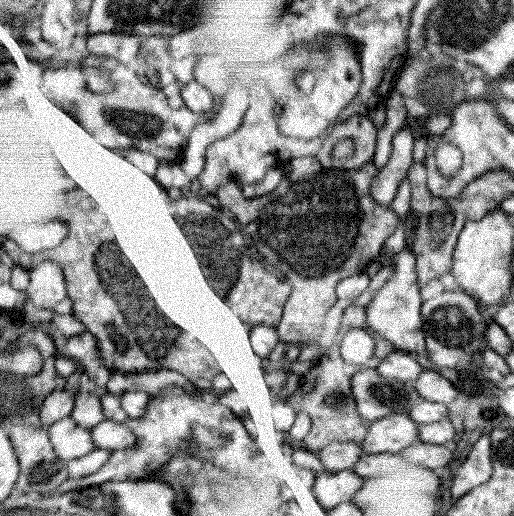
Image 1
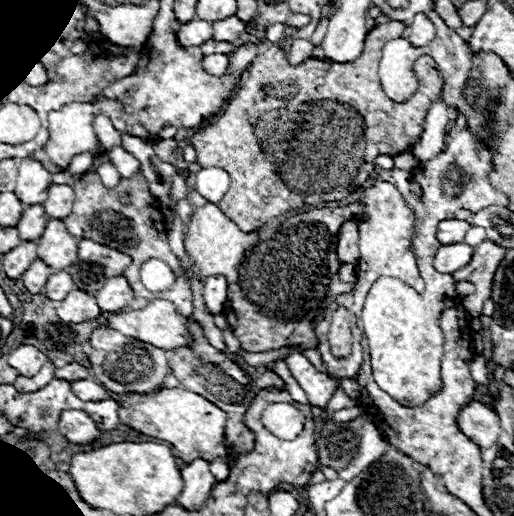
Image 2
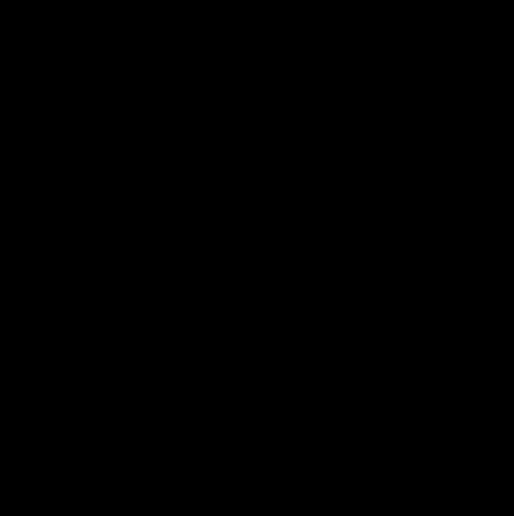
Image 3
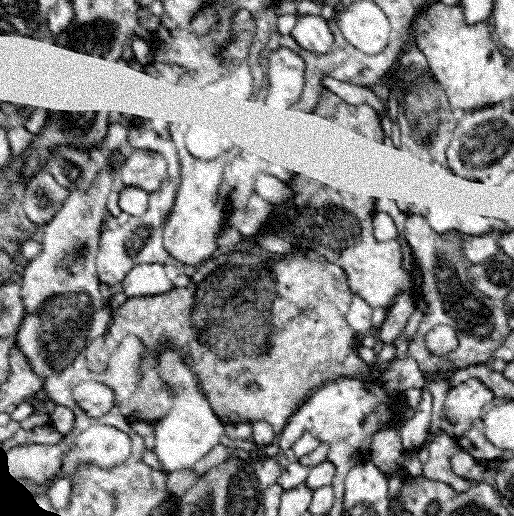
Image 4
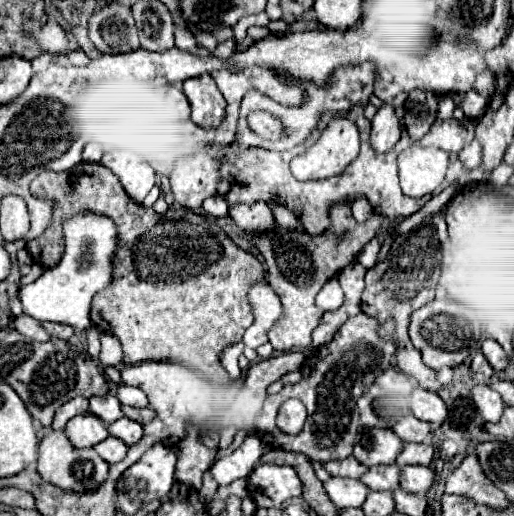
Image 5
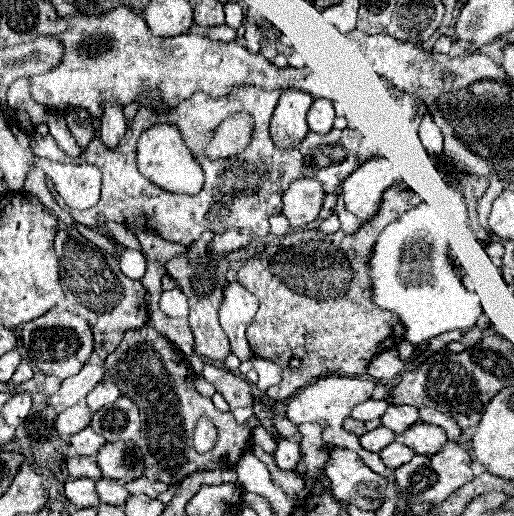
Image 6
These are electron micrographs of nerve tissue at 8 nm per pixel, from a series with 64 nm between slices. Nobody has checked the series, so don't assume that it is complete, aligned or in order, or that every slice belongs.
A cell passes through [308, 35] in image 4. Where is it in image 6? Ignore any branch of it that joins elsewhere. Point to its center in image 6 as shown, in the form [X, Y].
[113, 127]

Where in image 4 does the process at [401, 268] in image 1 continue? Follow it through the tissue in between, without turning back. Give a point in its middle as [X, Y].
[443, 218]

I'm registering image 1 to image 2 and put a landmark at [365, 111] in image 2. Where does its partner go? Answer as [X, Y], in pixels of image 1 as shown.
[95, 246]

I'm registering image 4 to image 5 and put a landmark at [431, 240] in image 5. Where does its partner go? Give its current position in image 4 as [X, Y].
[422, 76]

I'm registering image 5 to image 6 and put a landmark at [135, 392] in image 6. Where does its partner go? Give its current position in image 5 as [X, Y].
[366, 380]

